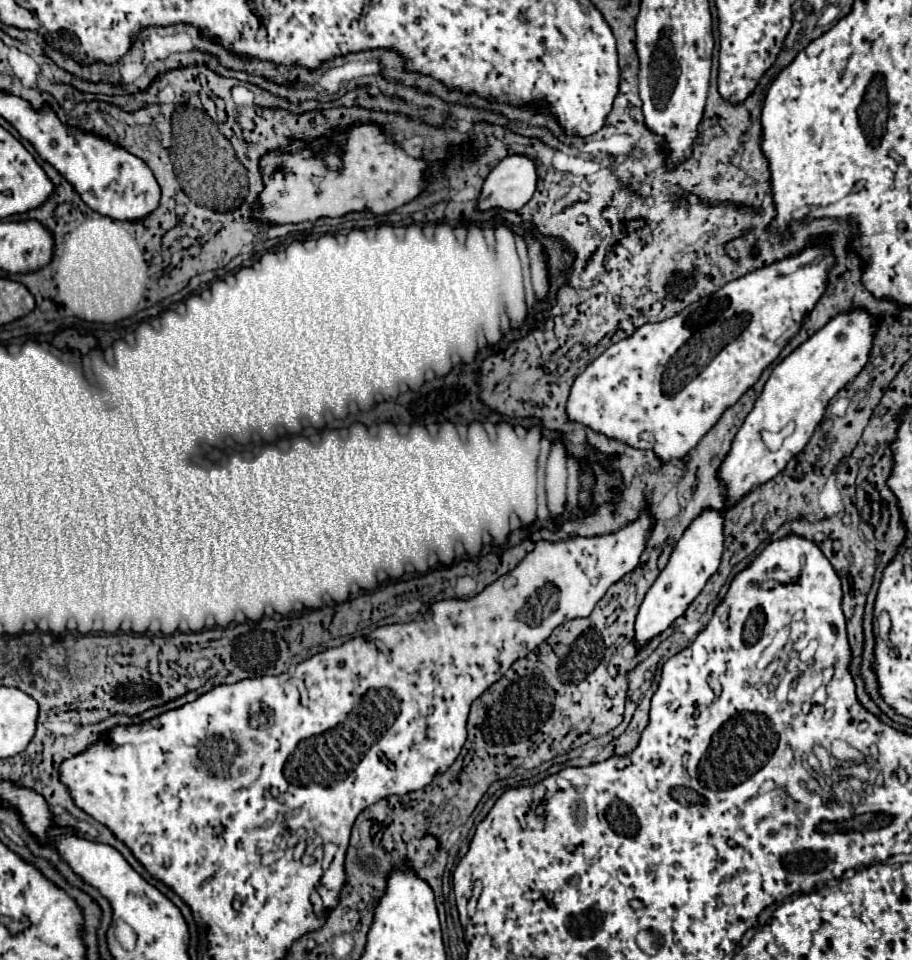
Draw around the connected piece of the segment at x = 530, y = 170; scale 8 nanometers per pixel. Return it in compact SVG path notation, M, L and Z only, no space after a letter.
M525 155L505 157L487 177L479 197L479 209L501 207L509 211L521 209L535 193L535 163Z

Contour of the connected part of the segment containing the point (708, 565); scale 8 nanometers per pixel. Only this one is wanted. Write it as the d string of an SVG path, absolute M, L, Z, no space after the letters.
M703 511L679 539L667 567L647 591L635 621L635 647L643 649L653 637L663 633L677 617L685 613L689 603L705 587L707 579L717 571L723 553L723 517L717 511Z

